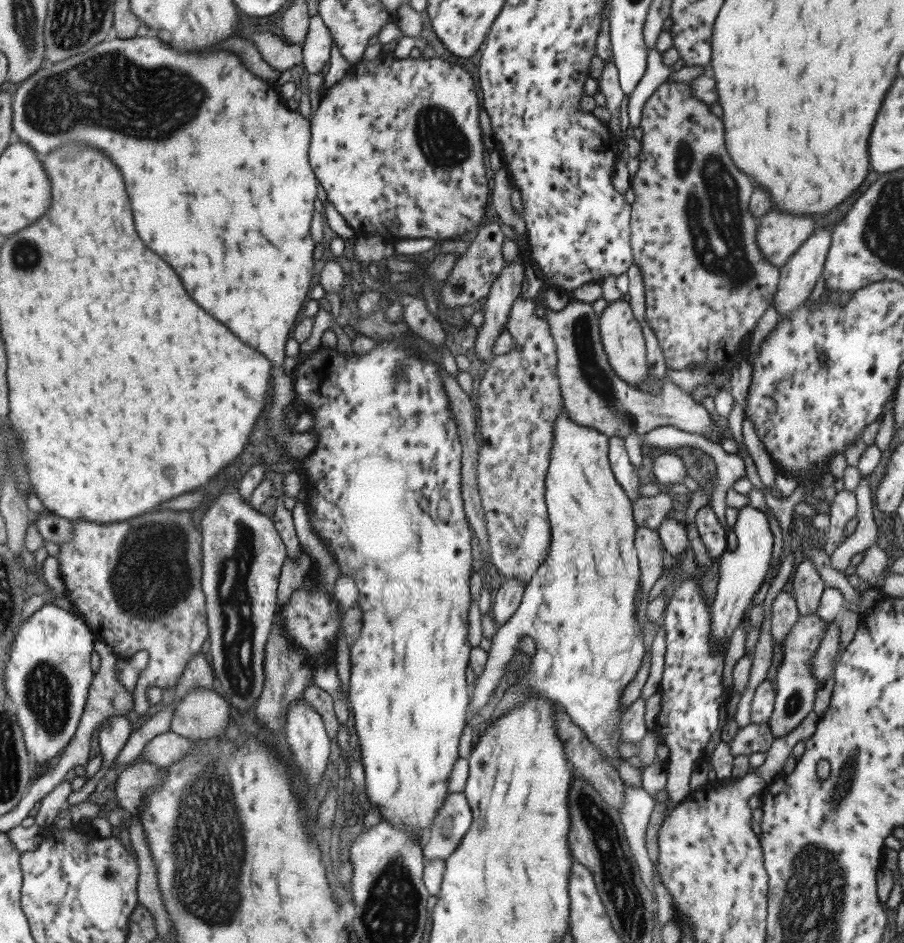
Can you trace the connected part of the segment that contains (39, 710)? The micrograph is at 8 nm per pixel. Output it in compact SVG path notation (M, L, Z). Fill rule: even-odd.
M51 602L44 603L17 625L13 642L9 646L9 660L5 664L3 686L9 700L15 704L17 725L21 729L23 746L28 753L31 766L47 766L47 760L62 752L73 738L92 680L90 657L95 640L88 626L73 612L63 610Z

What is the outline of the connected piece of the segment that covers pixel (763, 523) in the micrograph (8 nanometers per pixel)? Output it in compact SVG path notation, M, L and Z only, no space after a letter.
M743 505L738 510L732 530L736 538L736 547L732 550L728 548L720 554L715 596L709 611L710 634L718 646L729 644L731 632L740 623L745 608L752 604L751 598L765 578L773 546L767 517L750 505Z

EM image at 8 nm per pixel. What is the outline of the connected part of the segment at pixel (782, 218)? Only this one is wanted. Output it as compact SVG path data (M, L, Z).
M771 208L756 226L757 249L769 264L779 268L811 236L813 217L789 215Z

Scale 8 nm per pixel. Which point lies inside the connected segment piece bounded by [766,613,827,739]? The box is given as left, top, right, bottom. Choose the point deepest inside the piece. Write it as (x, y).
(795, 686)

